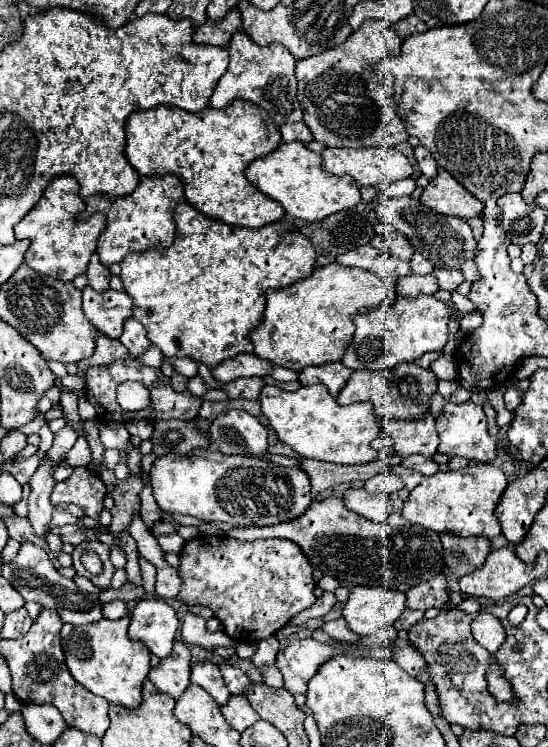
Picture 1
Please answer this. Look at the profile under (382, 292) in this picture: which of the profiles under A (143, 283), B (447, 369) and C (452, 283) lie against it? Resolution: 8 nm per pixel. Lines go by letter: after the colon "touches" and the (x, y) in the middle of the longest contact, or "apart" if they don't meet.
A: touches (263, 305)
B: apart
C: apart

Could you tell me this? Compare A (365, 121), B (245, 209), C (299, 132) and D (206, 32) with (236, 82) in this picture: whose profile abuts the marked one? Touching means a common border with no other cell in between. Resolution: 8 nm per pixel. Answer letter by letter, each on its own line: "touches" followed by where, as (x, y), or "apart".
A: touches (296, 90)
B: touches (250, 102)
C: touches (290, 122)
D: touches (231, 36)

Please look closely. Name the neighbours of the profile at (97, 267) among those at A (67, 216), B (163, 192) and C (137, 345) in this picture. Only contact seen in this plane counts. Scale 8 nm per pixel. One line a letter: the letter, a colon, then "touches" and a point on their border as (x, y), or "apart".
A: touches (89, 260)
B: touches (101, 260)
C: apart

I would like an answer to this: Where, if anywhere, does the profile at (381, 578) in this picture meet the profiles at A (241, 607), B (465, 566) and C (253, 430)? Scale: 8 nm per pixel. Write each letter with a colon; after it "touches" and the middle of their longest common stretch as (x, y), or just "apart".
A: touches (278, 538)
B: touches (442, 549)
C: apart

